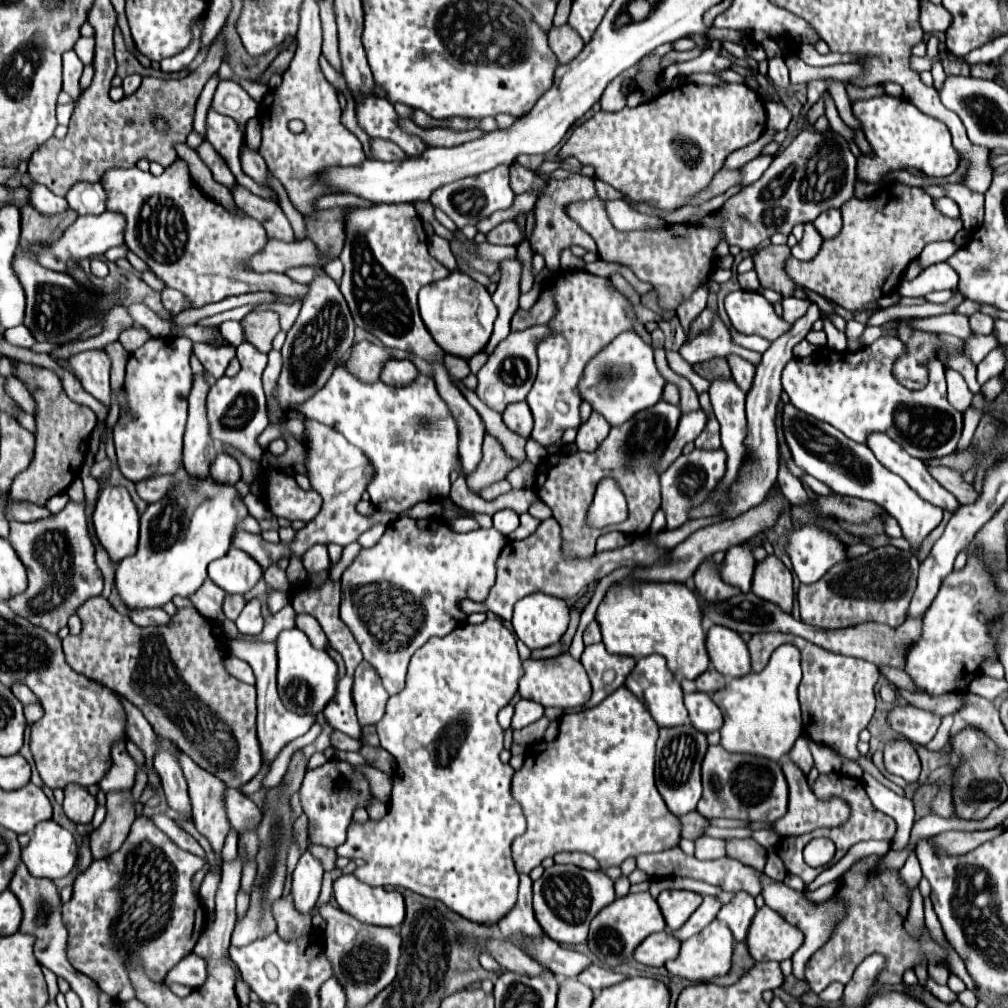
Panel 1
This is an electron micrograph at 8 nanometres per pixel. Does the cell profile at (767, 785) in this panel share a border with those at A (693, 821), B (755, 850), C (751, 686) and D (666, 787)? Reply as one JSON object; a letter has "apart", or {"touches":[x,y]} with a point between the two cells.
{"A":{"touches":[702,815]},"B":"apart","C":{"touches":[749,753]},"D":{"touches":[700,778]}}

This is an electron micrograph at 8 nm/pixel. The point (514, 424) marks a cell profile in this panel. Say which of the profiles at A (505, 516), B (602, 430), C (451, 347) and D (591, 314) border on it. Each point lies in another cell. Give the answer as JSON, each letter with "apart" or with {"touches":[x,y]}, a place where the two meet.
{"A":"apart","B":"apart","C":"apart","D":{"touches":[532,417]}}

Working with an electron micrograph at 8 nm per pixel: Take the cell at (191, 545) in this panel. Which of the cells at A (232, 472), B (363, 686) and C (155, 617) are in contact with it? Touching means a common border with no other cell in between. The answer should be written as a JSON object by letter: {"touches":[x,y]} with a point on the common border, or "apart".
{"A":{"touches":[219,483]},"B":"apart","C":{"touches":[144,608]}}

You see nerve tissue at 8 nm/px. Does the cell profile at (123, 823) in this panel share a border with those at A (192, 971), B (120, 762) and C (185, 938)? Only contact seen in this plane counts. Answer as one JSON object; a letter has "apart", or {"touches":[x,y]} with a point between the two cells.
{"A":"apart","B":{"touches":[118,792]},"C":{"touches":[121,844]}}

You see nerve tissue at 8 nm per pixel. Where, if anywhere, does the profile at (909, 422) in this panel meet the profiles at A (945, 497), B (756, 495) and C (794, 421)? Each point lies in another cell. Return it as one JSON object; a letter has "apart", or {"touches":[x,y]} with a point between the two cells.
{"A":{"touches":[896,442]},"B":{"touches":[781,372]},"C":{"touches":[827,423]}}

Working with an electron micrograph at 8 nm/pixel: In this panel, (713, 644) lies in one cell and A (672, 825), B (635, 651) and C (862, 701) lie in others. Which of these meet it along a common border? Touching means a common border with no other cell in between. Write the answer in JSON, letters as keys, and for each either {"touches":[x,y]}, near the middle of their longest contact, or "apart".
{"A":"apart","B":{"touches":[705,647]},"C":{"touches":[749,656]}}

